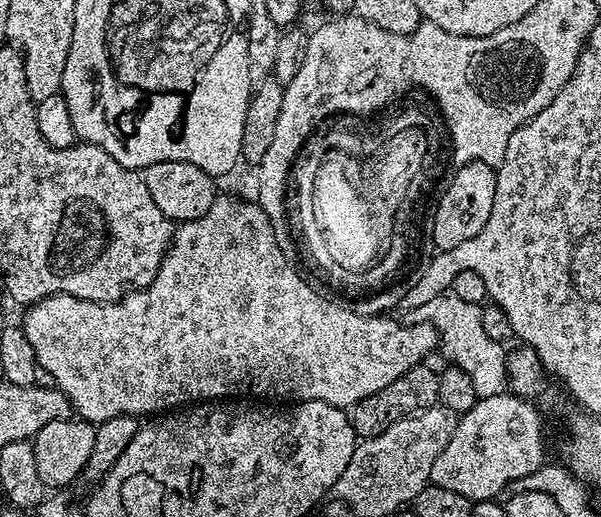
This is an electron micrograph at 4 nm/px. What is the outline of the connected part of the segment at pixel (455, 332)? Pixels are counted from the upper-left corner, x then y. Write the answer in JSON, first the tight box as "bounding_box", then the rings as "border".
{"bounding_box":[421,294,508,398],"border":[[[445,294],[427,301],[421,309],[421,317],[424,322],[436,328],[439,349],[447,358],[445,360],[467,373],[474,382],[478,398],[504,394],[508,388],[508,350],[504,344],[491,341],[483,333],[482,306],[458,299],[453,307],[449,307],[449,319],[441,319],[441,323],[437,323],[437,303],[445,303]]]}

